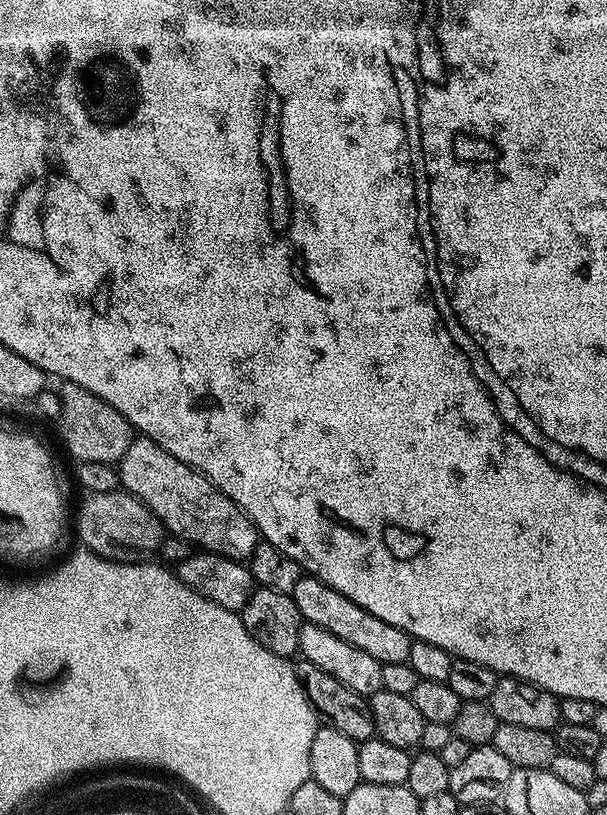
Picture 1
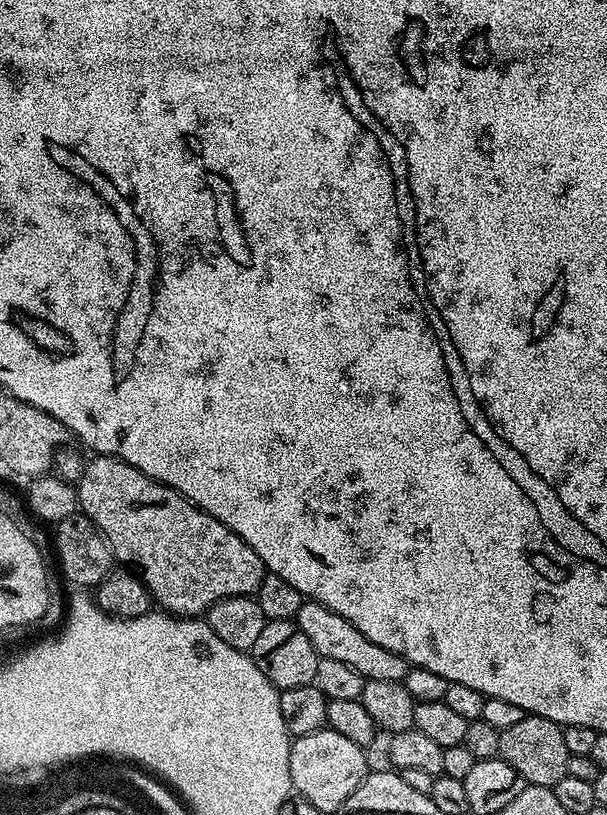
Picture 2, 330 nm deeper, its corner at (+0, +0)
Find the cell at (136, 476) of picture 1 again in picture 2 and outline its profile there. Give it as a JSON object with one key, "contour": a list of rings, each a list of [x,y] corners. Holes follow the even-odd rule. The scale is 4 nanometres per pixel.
{"contour":[[[117,456],[91,457],[75,485],[79,511],[94,522],[121,565],[138,570],[163,611],[200,618],[219,600],[252,596],[266,575],[263,562],[238,534],[206,514],[181,492],[142,474]]]}

